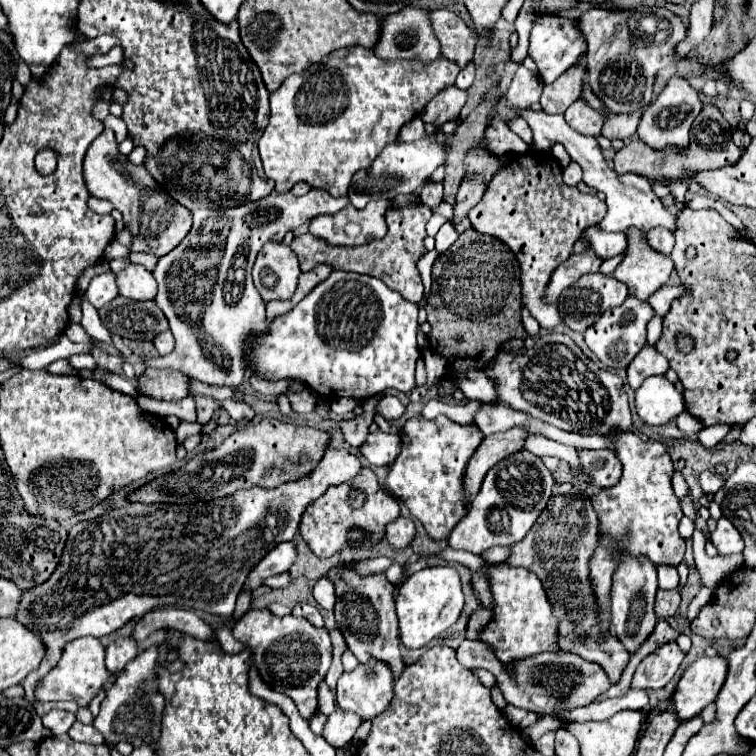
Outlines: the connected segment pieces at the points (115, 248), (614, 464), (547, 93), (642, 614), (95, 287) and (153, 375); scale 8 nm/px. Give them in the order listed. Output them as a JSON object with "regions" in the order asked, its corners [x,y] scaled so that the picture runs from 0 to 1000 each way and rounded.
{"regions":[[[[149,316],[142,327],[139,327],[139,335],[136,335],[136,343],[147,345],[147,343],[164,341],[171,336],[171,329],[167,325],[160,324],[155,316]]],[[[763,594],[766,602],[766,615],[769,623],[753,620],[758,631],[766,631],[769,626],[779,628],[779,642],[782,644],[811,644],[813,636],[821,631],[821,610],[811,597],[782,597],[782,594]]],[[[774,78],[766,81],[766,86],[755,89],[745,102],[739,102],[734,110],[721,112],[716,123],[716,142],[721,149],[747,149],[747,144],[766,131],[771,107],[776,97],[776,83]]],[[[827,737],[821,747],[816,750],[811,761],[811,779],[808,779],[808,837],[819,843],[824,856],[832,864],[840,864],[845,853],[853,851],[853,845],[864,837],[869,816],[864,808],[866,800],[866,784],[869,784],[869,753],[856,742],[856,737],[835,739]]],[[[136,361],[136,364],[128,364],[120,369],[118,374],[118,382],[112,385],[112,393],[126,403],[136,403],[136,401],[144,401],[152,390],[157,390],[157,382],[152,377],[152,361]]],[[[194,488],[194,525],[239,530],[250,522],[250,499],[226,488]]]]}

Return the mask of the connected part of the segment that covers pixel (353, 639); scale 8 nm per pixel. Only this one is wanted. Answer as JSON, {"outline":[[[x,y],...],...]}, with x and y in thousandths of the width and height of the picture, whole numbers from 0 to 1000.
{"outline":[[[438,753],[435,766],[443,771],[443,819],[448,832],[454,835],[459,856],[467,861],[475,877],[488,872],[512,874],[517,880],[517,890],[525,898],[533,890],[536,877],[528,861],[528,832],[525,832],[525,813],[522,813],[522,792],[520,792],[520,771],[515,771],[507,761],[493,761],[478,766],[470,755],[456,753]]]}

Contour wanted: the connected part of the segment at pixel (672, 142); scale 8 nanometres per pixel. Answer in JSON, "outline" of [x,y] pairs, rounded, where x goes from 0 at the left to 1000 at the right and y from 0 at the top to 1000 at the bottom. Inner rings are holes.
{"outline":[[[888,102],[877,120],[869,126],[869,131],[861,136],[861,142],[853,144],[845,168],[843,168],[843,179],[851,189],[861,192],[864,197],[882,197],[890,194],[896,200],[909,197],[911,192],[911,173],[914,165],[919,160],[919,155],[927,149],[927,134],[925,134],[925,123],[917,118],[917,112],[906,104],[898,102]]]}

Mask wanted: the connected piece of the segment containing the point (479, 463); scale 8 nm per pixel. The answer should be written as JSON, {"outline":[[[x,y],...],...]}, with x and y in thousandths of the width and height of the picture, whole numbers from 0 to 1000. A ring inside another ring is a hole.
{"outline":[[[684,562],[681,567],[671,567],[665,573],[655,573],[639,581],[634,594],[628,597],[628,604],[623,604],[612,631],[618,660],[626,660],[634,652],[639,631],[652,615],[657,615],[663,607],[673,604],[676,599],[687,599],[687,594],[694,594],[692,586],[700,575],[702,573],[697,573],[694,567],[687,567]]]}

